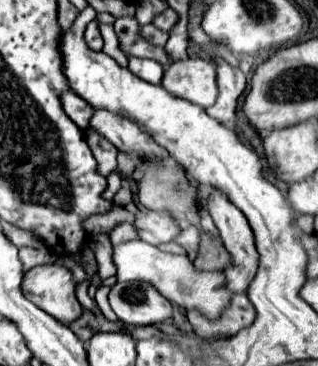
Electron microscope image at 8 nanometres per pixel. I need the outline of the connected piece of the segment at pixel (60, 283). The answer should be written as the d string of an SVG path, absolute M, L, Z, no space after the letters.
M58 263L32 267L22 279L26 299L52 317L58 317L64 325L74 323L84 311L74 295L74 289L76 283L72 281L72 273Z

